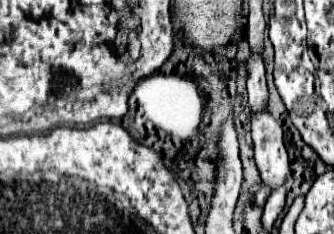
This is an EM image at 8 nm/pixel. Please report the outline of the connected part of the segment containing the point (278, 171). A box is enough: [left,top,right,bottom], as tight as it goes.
[252,109,290,189]

